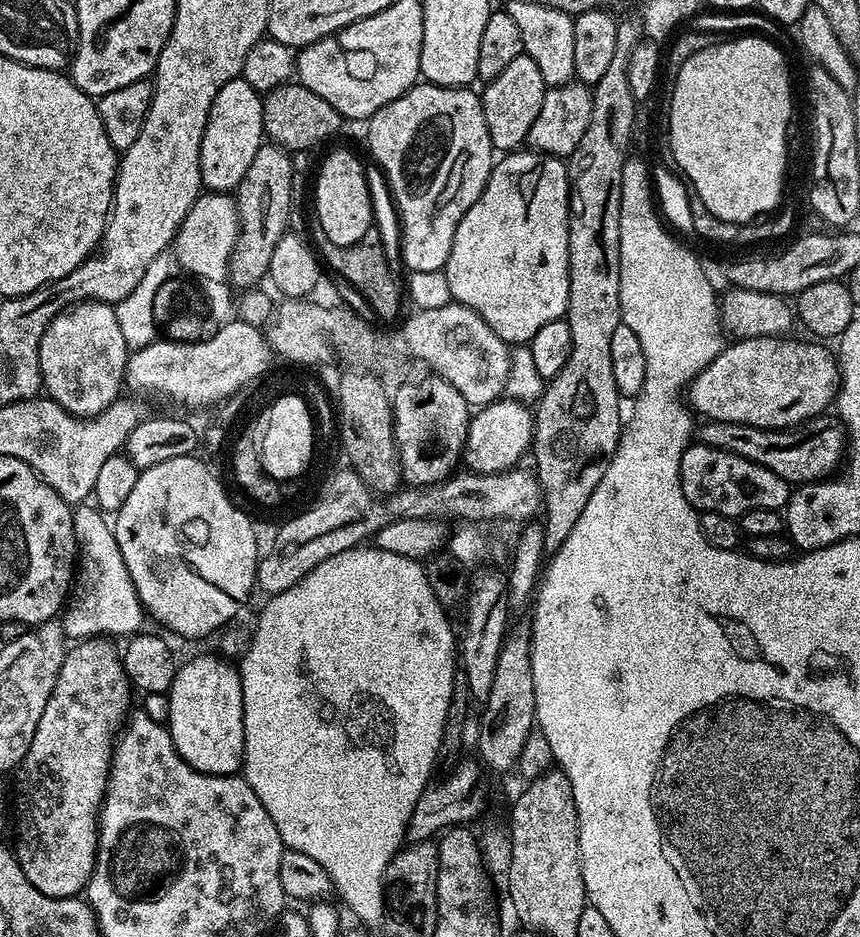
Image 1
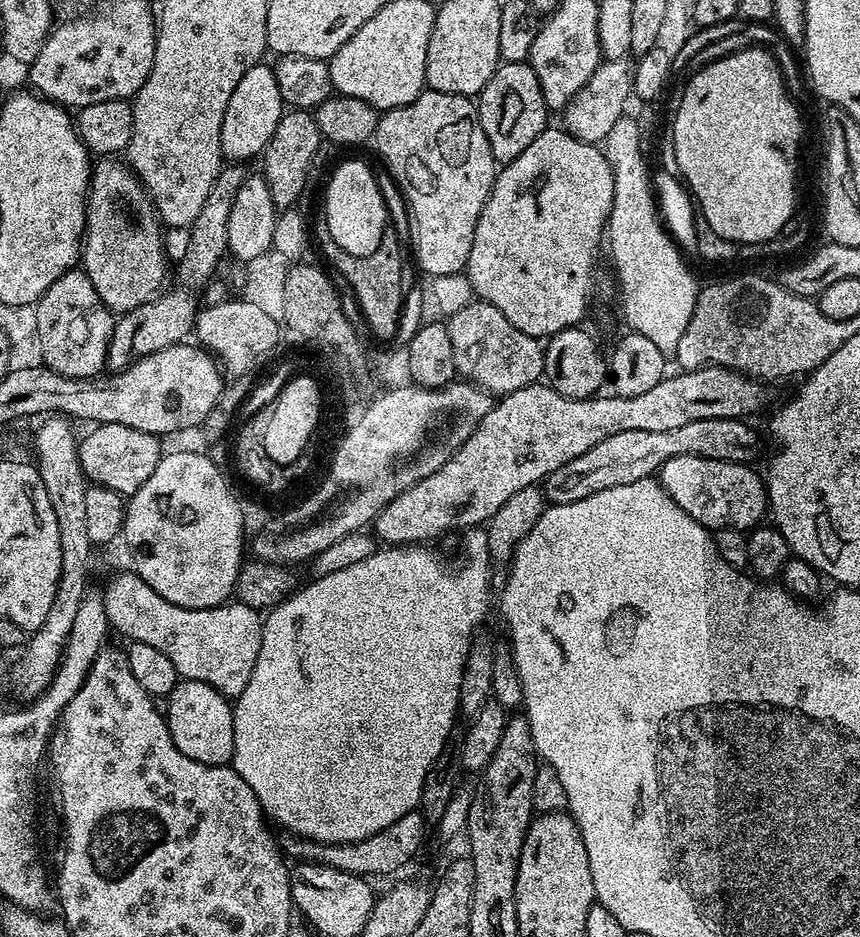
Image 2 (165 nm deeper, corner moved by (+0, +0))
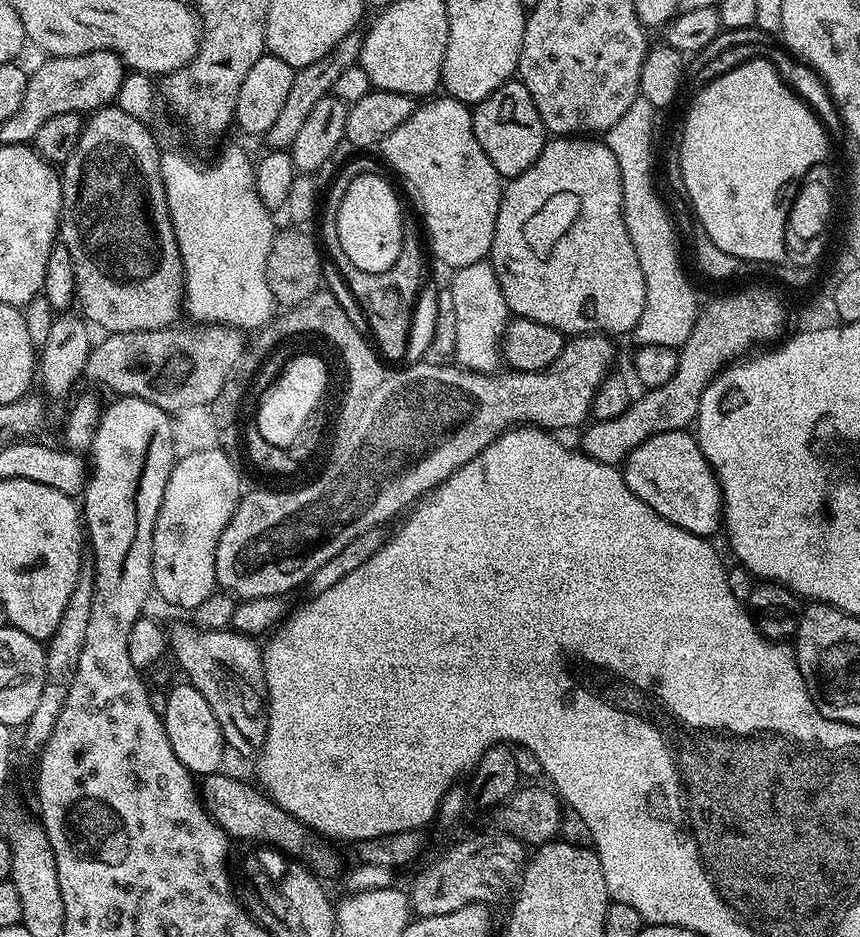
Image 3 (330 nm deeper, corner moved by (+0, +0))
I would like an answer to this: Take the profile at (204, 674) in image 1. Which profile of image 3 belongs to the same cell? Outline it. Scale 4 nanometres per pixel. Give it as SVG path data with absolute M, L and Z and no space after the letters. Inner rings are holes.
M180 682L177 688L168 688L166 693L168 695L166 714L162 719L166 738L170 738L170 746L174 746L174 754L178 754L178 762L182 762L182 766L186 766L188 772L200 778L221 771L220 763L224 760L226 743L209 703L194 685L187 682Z

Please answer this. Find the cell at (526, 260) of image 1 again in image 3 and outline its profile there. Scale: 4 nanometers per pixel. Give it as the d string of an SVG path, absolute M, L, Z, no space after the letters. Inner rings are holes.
M552 138L545 143L542 154L522 174L511 177L507 181L498 206L498 222L494 226L494 242L490 253L490 263L498 278L498 286L508 303L508 311L513 317L521 320L533 320L542 326L554 326L554 330L569 337L589 334L617 334L616 332L632 332L638 318L642 318L642 310L646 306L646 278L642 274L642 266L638 262L638 254L634 250L634 242L630 242L630 234L624 221L624 203L622 202L622 182L620 167L609 150L607 143L600 144L596 138Z

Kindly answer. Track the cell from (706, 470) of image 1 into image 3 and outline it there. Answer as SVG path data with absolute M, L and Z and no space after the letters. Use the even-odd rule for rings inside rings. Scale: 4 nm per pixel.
M691 431L658 433L646 438L623 459L622 471L632 493L666 522L705 538L715 537L715 532L721 531L724 499L720 484Z

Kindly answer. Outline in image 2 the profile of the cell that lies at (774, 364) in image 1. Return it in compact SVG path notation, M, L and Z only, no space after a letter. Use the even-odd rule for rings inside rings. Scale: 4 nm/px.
M707 367L707 368L700 368L700 369L694 369L692 371L685 371L685 370L680 370L677 371L677 376L672 376L672 374L665 375L665 378L662 382L658 382L658 386L653 386L651 390L646 390L646 394L638 394L634 398L626 398L625 396L618 396L615 394L609 394L609 396L604 396L605 394L600 394L597 395L595 398L590 399L590 400L568 400L565 398L562 394L558 394L557 392L554 391L554 389L548 387L547 383L544 382L537 382L535 384L531 384L530 386L526 386L522 390L514 390L513 392L507 392L506 395L499 397L493 403L492 409L489 410L485 414L485 416L482 418L482 422L477 426L475 430L472 431L470 434L470 438L466 438L466 442L463 444L463 446L458 449L449 459L445 464L438 469L437 472L434 474L430 474L430 478L422 478L422 482L418 482L417 484L414 485L413 488L410 490L406 490L402 494L398 494L398 498L394 498L389 502L385 508L381 512L379 512L378 515L376 515L376 519L374 521L374 536L377 541L381 545L384 546L416 546L419 545L421 542L428 542L424 540L432 540L435 538L436 535L439 534L439 532L452 532L455 530L455 528L464 528L463 530L472 530L475 529L477 526L484 526L487 525L488 521L493 519L497 515L497 513L500 512L500 507L508 498L511 498L518 492L518 490L523 490L527 487L530 487L532 485L539 485L543 480L550 475L554 470L558 470L558 466L566 466L566 462L570 462L574 458L578 458L582 454L586 454L586 450L590 450L590 446L594 446L598 442L602 442L602 438L610 438L610 434L622 434L622 430L678 430L678 426L686 426L686 422L694 422L695 420L701 420L702 418L722 418L723 420L735 420L737 418L748 418L748 415L751 414L751 412L756 412L759 410L760 407L763 406L764 404L764 388L765 386L759 379L755 379L749 375L744 375L743 372L737 372L734 369L730 368L722 368L722 367Z

